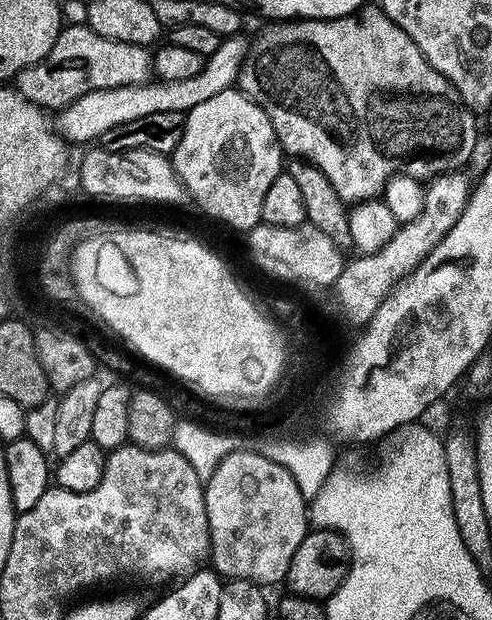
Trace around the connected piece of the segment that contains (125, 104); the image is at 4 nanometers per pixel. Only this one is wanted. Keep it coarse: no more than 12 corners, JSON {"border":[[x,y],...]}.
{"border":[[222,39],[183,82],[83,94],[55,116],[74,145],[100,141],[135,118],[188,113],[237,84],[247,55]]}

